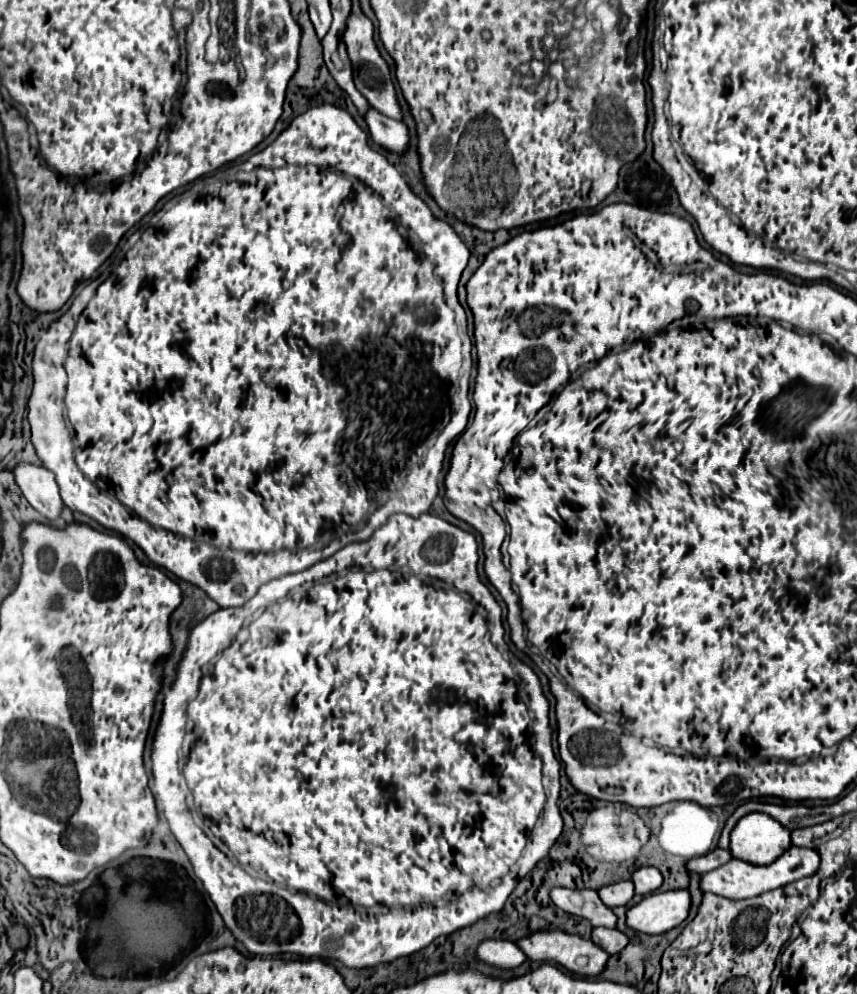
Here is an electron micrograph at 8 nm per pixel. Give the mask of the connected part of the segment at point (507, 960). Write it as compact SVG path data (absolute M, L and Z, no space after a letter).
M484 940L476 952L480 960L496 968L516 968L526 960L524 952L510 940Z

